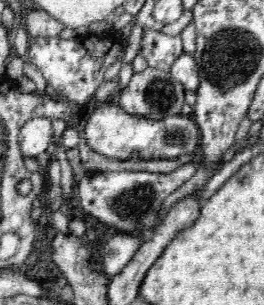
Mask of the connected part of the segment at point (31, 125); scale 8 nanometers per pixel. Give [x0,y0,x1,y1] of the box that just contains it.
[19,117,53,158]

